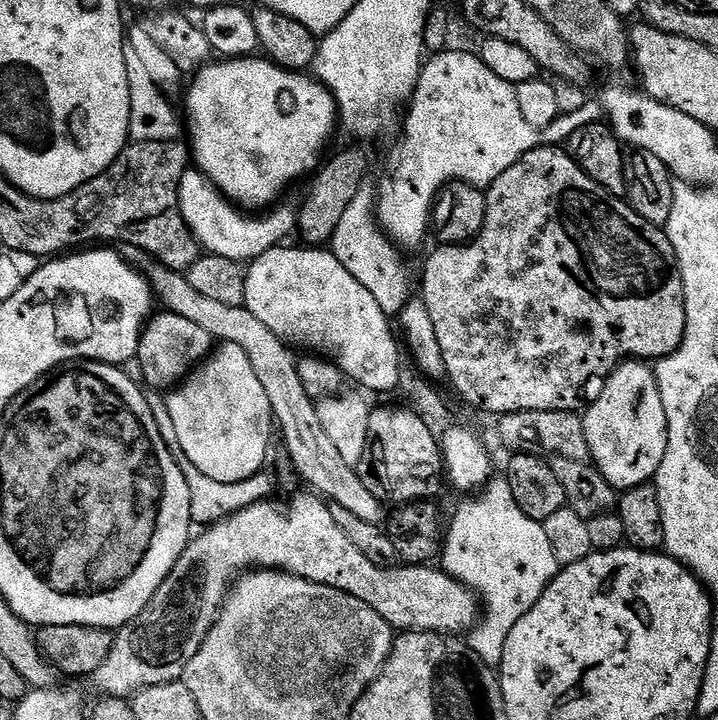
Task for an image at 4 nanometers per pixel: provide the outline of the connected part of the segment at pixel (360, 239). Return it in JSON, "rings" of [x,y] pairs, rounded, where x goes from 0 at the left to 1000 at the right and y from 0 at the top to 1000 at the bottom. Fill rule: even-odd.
{"rings":[[[513,258],[493,269],[493,281],[487,281],[476,308],[471,308],[471,319],[465,319],[460,349],[504,397],[510,397],[510,403],[515,403],[515,408],[521,408],[521,419],[532,425],[538,438],[552,442],[575,415],[574,389],[568,385],[568,372],[563,368],[561,358],[557,357],[558,346],[547,339],[524,303],[524,279],[519,263],[517,267],[517,260]]]}

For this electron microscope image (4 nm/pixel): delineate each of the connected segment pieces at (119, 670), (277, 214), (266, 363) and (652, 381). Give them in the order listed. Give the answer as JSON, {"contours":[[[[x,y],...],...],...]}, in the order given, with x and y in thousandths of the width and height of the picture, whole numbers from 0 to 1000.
{"contours":[[[[428,688],[409,690],[397,706],[390,700],[379,700],[377,693],[359,697],[354,703],[343,703],[340,708],[331,708],[313,722],[286,732],[280,738],[284,740],[274,750],[273,746],[263,749],[242,792],[237,792],[231,808],[220,814],[214,831],[209,831],[198,853],[188,856],[160,879],[153,914],[148,914],[148,919],[142,919],[142,925],[136,925],[134,935],[125,940],[127,949],[134,949],[139,964],[182,969],[209,953],[247,949],[255,940],[265,914],[270,914],[281,892],[287,892],[287,881],[292,881],[292,875],[301,868],[301,861],[306,857],[306,843],[318,829],[319,817],[336,797],[347,792],[403,794],[405,800],[476,819],[499,831],[499,836],[510,836],[515,847],[526,847],[526,853],[538,858],[545,872],[558,879],[646,881],[663,871],[671,844],[656,817],[607,786],[571,783],[533,789],[515,781],[515,775],[510,775],[510,769],[504,769],[504,764],[499,764],[499,758],[493,758],[493,753],[487,753],[482,742],[476,742],[471,725],[465,725],[461,704],[444,688]]],[[[263,231],[256,239],[249,275],[253,300],[259,303],[280,346],[291,356],[350,364],[384,340],[394,340],[403,332],[400,328],[405,322],[408,326],[415,317],[415,294],[411,288],[384,286],[372,297],[341,297],[306,268],[306,263],[286,239],[272,231]]],[[[212,364],[203,372],[206,392],[212,397],[216,413],[228,419],[227,426],[235,433],[281,453],[295,467],[297,474],[313,478],[330,478],[343,486],[343,497],[348,497],[348,508],[354,508],[354,519],[359,519],[359,531],[370,540],[370,553],[376,553],[379,576],[387,590],[387,600],[396,604],[396,619],[407,636],[414,656],[430,672],[436,685],[444,686],[453,696],[476,703],[476,708],[487,708],[490,714],[504,719],[507,725],[533,729],[538,722],[538,701],[533,694],[521,692],[515,681],[510,681],[510,669],[504,669],[500,654],[475,628],[465,621],[465,613],[448,597],[448,581],[443,581],[443,561],[433,547],[421,536],[418,508],[408,485],[348,436],[343,426],[315,425],[294,414],[286,414],[277,403],[265,397],[260,382],[237,375],[228,367]]],[[[876,497],[859,506],[840,533],[836,551],[812,574],[823,643],[852,678],[896,678],[922,647],[930,618],[928,564],[922,564],[912,515],[898,501]]]]}

